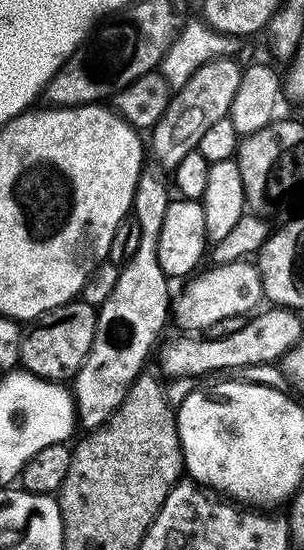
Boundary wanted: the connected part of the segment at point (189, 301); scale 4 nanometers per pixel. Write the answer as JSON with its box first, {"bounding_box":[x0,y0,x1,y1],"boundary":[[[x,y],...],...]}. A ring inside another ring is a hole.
{"bounding_box":[173,260,264,332],"boundary":[[[244,260],[231,263],[228,266],[216,265],[211,270],[204,272],[200,278],[192,277],[187,287],[183,290],[183,295],[173,306],[173,318],[183,332],[207,332],[210,326],[215,326],[218,322],[225,322],[229,318],[237,318],[241,314],[250,315],[256,309],[255,305],[259,301],[264,301],[263,280],[259,272],[258,265]]]}

